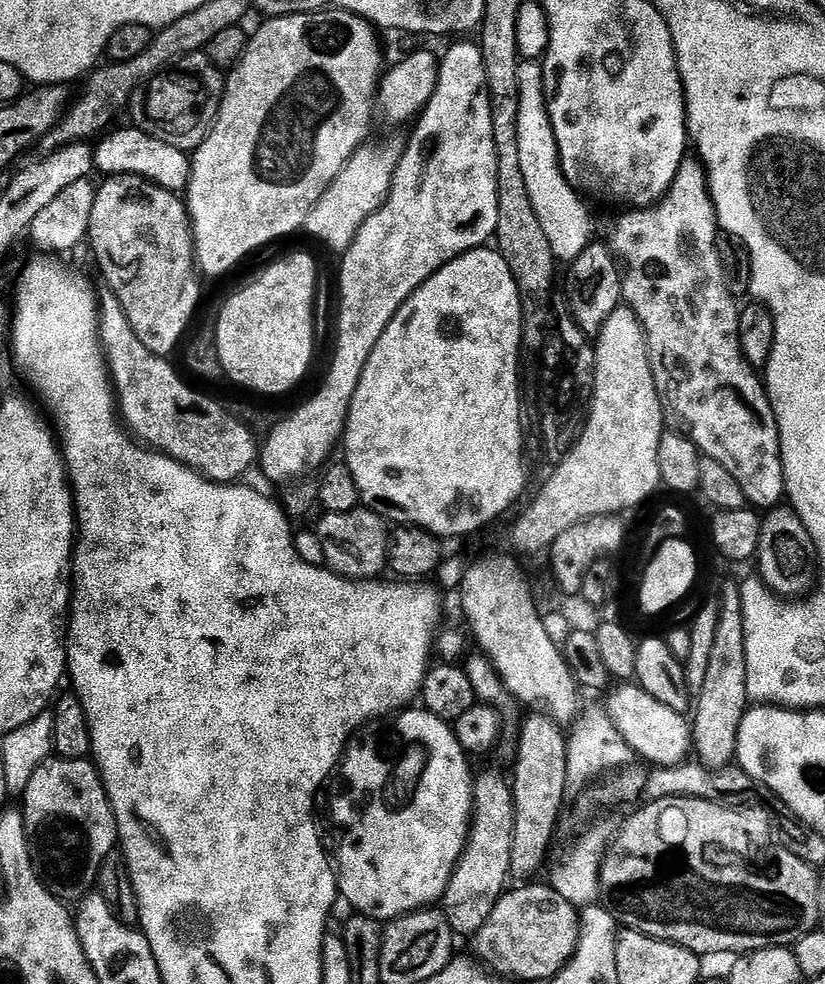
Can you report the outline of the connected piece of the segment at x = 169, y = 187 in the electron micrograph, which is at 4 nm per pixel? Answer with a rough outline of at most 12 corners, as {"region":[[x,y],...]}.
{"region":[[140,128],[95,145],[105,177],[141,176],[183,193],[192,156]]}

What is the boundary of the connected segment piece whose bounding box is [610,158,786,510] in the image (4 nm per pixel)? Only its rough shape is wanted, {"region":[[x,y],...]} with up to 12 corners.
{"region":[[701,161],[610,247],[665,413],[749,505],[785,499]]}

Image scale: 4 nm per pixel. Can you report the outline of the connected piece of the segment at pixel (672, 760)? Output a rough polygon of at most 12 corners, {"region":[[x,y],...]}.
{"region":[[628,682],[606,711],[633,753],[685,763],[689,717]]}

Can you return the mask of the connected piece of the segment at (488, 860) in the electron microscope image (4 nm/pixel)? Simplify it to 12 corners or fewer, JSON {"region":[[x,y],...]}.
{"region":[[474,780],[468,845],[442,897],[475,937],[511,877],[513,785]]}

